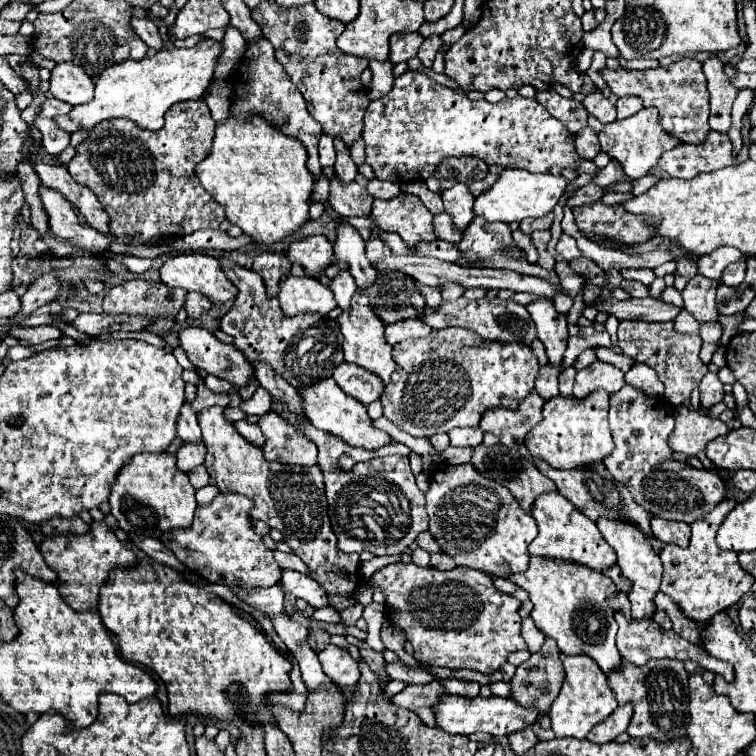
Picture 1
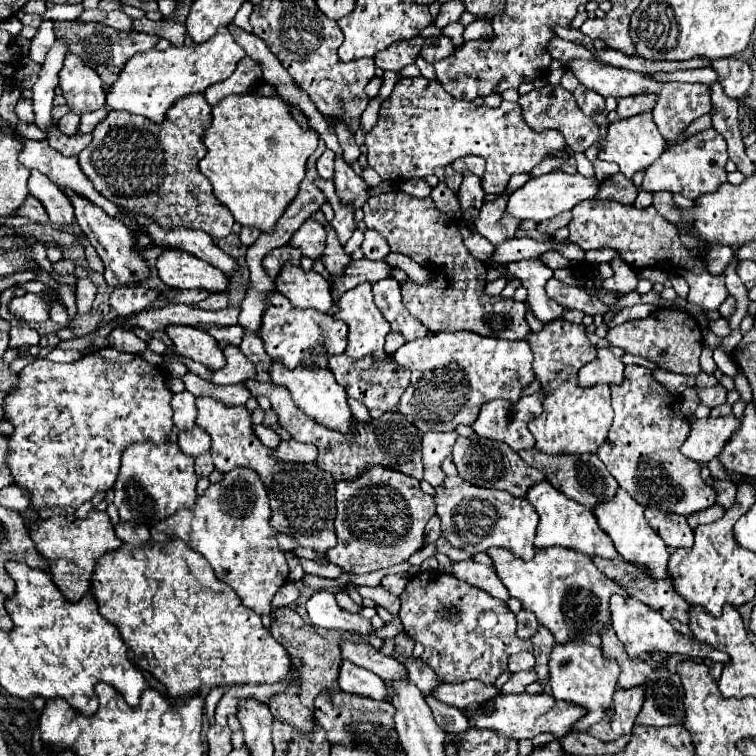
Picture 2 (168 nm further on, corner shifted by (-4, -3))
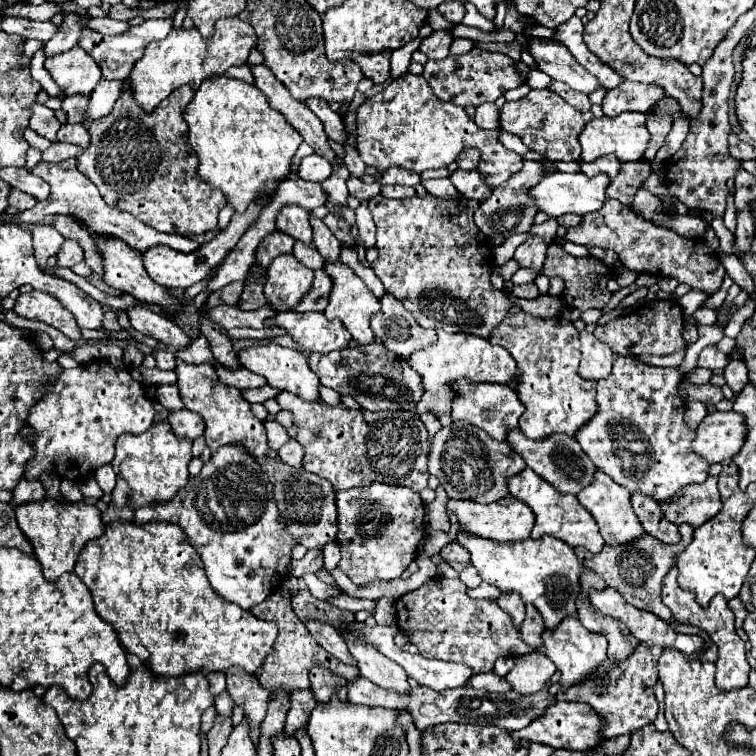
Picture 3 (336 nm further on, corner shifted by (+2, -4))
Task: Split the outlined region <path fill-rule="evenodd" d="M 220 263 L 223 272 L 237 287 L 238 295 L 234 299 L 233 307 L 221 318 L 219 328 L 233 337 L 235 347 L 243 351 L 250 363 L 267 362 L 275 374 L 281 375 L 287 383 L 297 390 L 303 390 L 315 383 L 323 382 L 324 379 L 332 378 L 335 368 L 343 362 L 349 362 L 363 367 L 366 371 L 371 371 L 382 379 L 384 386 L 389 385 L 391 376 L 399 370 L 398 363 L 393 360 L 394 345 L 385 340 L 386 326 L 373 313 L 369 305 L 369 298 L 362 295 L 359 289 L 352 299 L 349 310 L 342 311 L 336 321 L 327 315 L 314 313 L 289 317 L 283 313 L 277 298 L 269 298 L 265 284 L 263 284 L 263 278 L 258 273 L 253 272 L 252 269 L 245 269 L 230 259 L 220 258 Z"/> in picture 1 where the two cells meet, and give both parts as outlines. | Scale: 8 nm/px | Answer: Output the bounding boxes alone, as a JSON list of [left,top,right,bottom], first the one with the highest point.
[[219,258,345,390],[336,289,399,386]]

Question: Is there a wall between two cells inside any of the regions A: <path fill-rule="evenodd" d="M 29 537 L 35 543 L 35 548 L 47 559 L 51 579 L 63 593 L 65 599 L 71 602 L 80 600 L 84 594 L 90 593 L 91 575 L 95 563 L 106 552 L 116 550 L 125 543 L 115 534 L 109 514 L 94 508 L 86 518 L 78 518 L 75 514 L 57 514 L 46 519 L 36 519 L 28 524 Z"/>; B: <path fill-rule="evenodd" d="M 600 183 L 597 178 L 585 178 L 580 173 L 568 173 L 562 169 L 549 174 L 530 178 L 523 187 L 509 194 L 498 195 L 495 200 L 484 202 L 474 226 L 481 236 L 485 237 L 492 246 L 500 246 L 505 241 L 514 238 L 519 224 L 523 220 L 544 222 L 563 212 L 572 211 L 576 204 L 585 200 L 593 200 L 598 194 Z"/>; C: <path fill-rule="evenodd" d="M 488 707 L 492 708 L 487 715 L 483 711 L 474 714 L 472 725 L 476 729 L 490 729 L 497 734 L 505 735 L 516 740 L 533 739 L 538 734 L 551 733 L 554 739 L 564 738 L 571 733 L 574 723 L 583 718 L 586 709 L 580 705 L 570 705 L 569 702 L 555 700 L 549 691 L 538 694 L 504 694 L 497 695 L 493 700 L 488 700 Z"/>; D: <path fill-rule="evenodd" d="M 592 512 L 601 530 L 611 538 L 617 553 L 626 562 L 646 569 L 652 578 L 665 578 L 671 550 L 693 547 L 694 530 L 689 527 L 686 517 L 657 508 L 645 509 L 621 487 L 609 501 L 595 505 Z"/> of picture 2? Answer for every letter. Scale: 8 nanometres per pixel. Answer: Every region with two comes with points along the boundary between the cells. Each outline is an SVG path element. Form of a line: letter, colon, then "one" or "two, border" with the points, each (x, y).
A: one
B: two, border (510, 195), (505, 203), (505, 211), (510, 216), (518, 217), (521, 220)
C: one
D: two, border (646, 509), (643, 515), (647, 524), (670, 550)

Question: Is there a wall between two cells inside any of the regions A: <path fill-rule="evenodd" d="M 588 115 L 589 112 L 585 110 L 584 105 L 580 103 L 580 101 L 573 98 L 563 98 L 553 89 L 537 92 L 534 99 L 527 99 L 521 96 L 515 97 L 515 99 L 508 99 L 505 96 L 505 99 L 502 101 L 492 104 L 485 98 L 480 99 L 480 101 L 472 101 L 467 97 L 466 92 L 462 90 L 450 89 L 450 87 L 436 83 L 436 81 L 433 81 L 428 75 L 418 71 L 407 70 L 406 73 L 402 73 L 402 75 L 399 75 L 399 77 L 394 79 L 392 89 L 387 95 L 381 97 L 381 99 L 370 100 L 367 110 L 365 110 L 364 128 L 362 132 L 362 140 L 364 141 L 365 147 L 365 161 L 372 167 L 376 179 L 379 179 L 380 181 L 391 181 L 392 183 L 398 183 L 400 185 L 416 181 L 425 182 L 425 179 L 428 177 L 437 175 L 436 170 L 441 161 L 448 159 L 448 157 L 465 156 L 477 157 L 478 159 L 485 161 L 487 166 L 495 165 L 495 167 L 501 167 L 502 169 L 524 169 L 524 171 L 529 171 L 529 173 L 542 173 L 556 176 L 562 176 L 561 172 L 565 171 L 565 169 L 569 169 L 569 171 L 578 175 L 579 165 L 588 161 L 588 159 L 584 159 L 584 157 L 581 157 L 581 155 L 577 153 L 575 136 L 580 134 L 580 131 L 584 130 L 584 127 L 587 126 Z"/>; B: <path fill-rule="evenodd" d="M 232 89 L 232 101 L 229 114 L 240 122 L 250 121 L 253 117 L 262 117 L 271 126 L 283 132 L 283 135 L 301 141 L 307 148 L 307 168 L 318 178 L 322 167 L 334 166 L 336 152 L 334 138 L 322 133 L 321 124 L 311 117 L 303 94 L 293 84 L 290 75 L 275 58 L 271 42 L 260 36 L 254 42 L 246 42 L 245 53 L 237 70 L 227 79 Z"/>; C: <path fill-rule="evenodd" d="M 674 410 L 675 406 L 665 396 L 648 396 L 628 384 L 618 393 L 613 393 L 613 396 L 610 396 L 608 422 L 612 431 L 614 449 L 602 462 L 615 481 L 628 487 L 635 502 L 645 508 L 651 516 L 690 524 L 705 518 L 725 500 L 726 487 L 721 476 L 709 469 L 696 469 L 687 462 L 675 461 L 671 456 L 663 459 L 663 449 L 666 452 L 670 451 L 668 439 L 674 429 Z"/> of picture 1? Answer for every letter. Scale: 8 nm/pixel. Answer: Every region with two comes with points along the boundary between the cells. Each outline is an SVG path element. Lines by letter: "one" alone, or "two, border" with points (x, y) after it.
A: two, border (534, 97), (554, 117), (574, 136)
B: two, border (322, 133), (317, 143), (318, 161), (322, 166)
C: one

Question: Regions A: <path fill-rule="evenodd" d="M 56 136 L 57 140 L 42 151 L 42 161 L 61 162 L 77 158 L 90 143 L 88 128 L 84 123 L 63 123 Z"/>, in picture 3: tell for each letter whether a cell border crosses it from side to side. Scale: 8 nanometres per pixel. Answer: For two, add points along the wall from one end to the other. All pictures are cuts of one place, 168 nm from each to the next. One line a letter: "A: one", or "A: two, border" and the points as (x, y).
A: two, border (57, 140), (75, 143), (84, 149)

